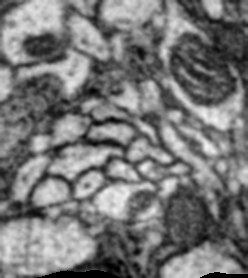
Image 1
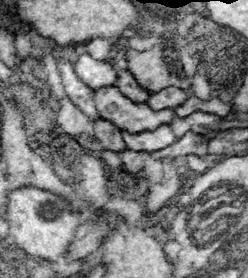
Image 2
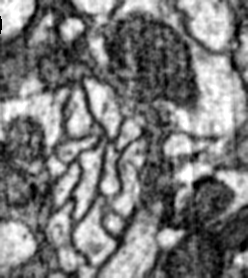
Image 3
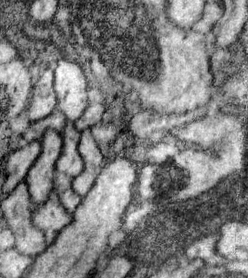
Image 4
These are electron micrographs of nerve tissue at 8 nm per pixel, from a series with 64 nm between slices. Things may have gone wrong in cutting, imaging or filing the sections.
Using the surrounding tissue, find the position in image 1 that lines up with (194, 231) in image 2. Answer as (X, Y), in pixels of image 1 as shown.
(177, 46)

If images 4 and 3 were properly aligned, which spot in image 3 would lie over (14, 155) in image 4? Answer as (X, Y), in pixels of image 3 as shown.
(52, 182)

